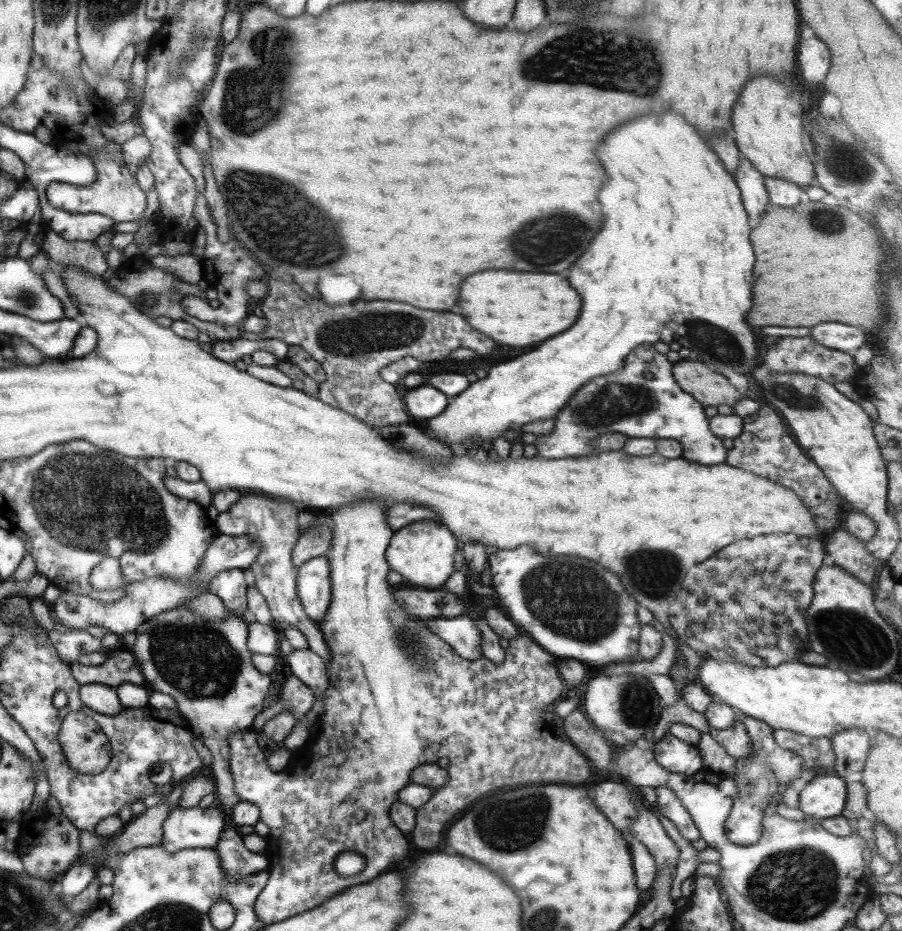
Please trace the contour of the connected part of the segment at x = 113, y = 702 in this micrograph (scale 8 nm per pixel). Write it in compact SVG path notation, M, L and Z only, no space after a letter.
M85 684L78 686L79 700L92 711L107 716L121 712L121 704L115 694L115 687L105 684Z

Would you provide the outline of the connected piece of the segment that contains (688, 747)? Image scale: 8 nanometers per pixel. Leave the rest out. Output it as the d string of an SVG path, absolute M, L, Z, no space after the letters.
M667 732L655 743L654 760L667 772L694 774L703 771L696 745L687 744Z

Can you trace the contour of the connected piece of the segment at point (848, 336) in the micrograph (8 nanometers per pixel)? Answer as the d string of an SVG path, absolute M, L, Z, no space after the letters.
M823 322L811 328L809 336L831 350L852 353L865 343L865 329L839 322Z

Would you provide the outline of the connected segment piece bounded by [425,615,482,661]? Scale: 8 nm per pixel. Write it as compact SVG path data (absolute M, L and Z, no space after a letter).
M466 615L441 619L440 617L425 622L428 630L435 633L451 650L467 661L482 656L479 631Z

